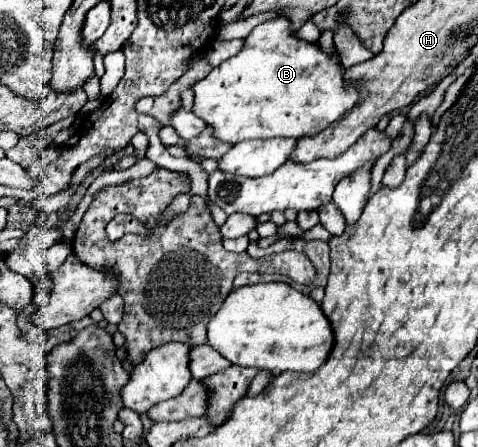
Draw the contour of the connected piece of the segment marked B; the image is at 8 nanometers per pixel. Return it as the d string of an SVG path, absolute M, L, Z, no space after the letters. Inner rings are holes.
M274 18L256 26L250 36L244 40L244 48L222 62L218 68L200 80L194 88L194 106L192 112L212 126L214 136L228 144L238 144L242 140L254 138L292 138L300 140L304 136L316 136L328 128L340 114L356 106L358 94L356 88L346 88L344 70L340 66L338 54L326 56L318 44L300 42L296 34L290 32L290 22L286 18Z

